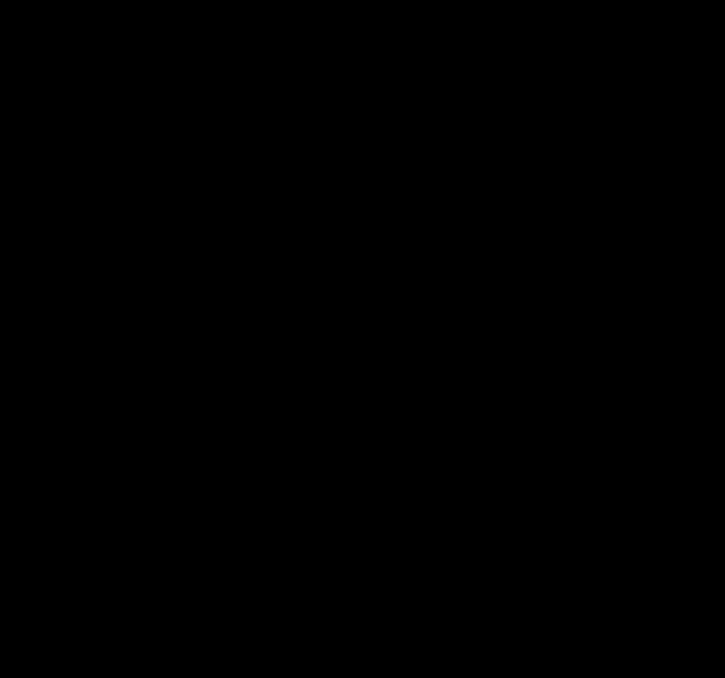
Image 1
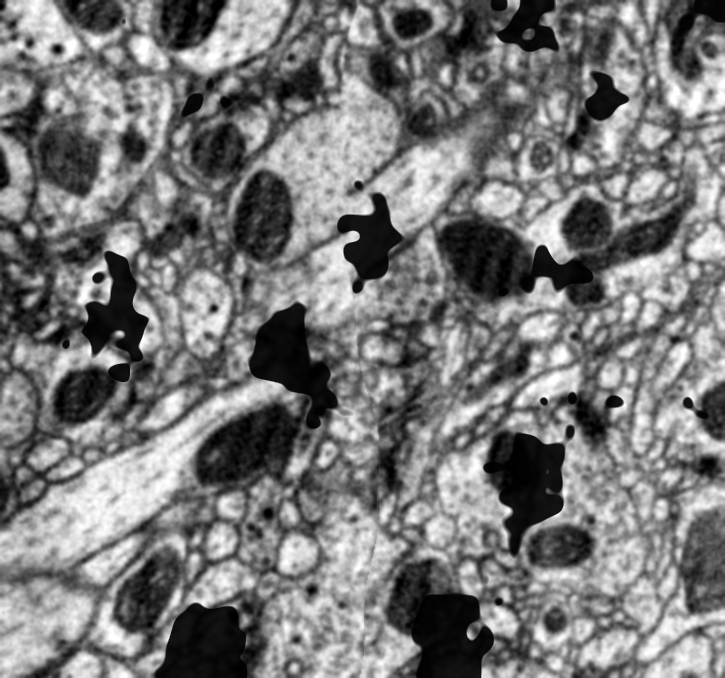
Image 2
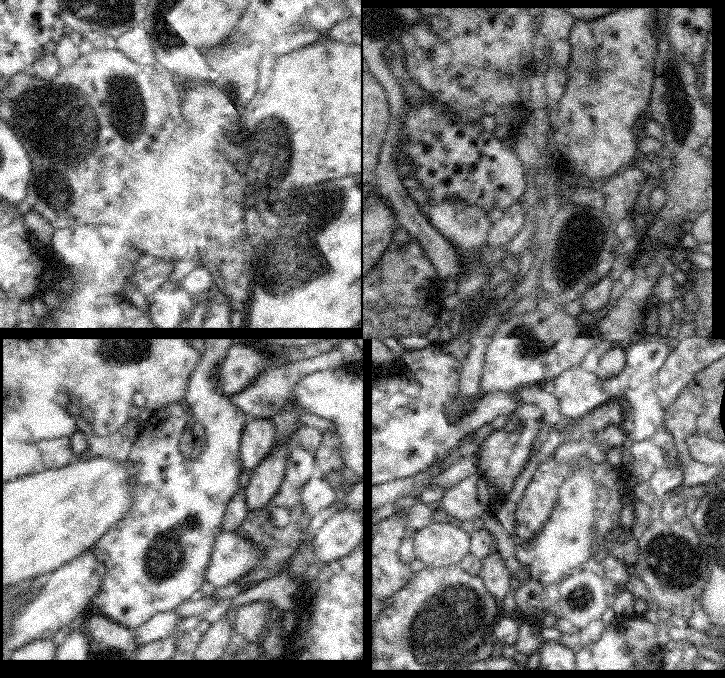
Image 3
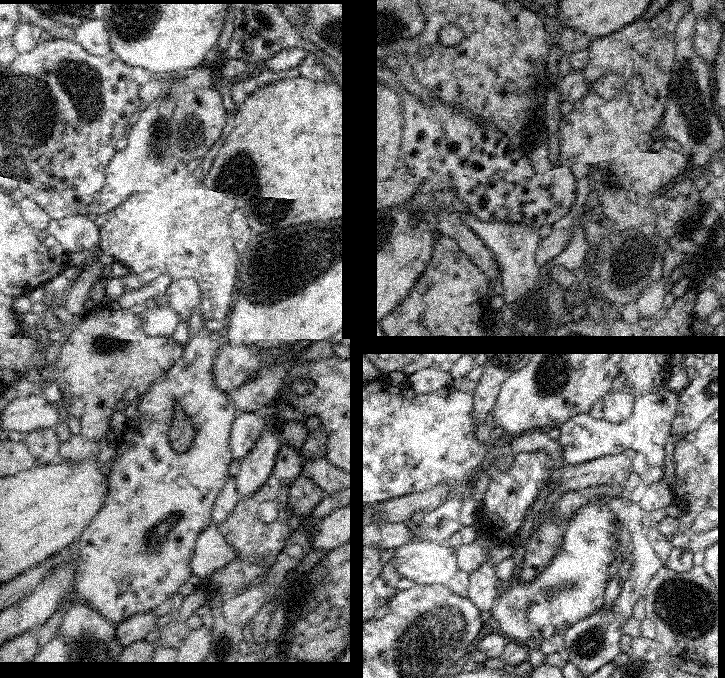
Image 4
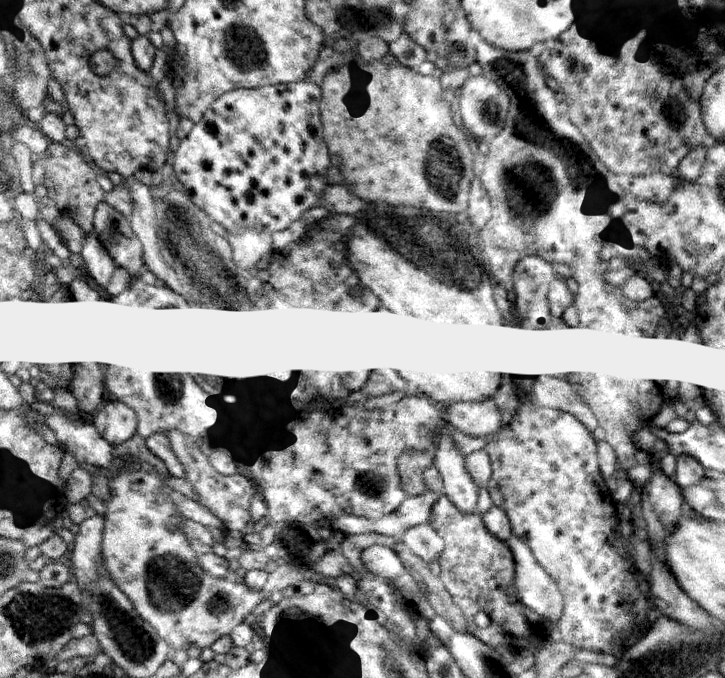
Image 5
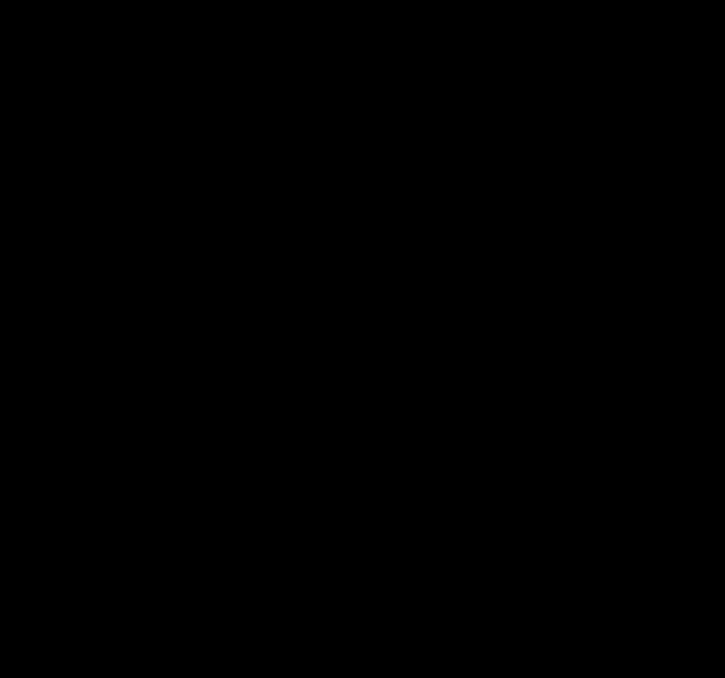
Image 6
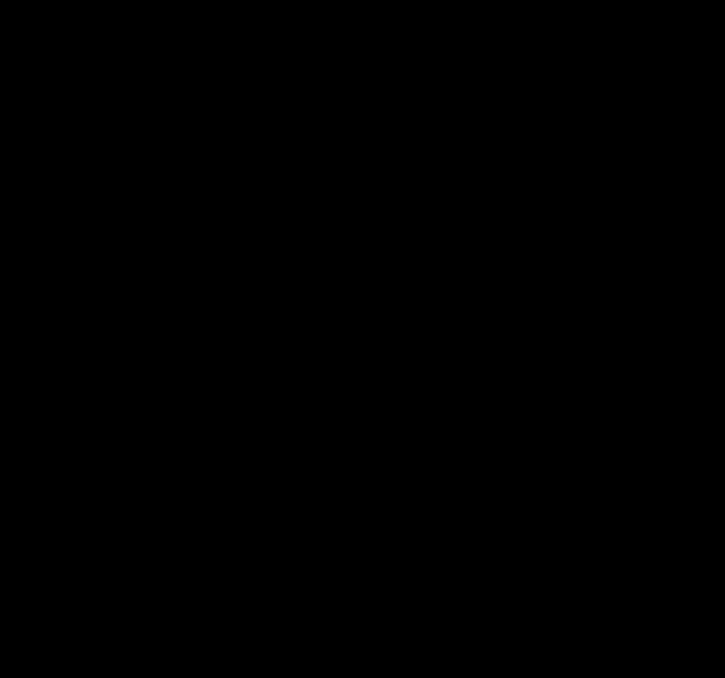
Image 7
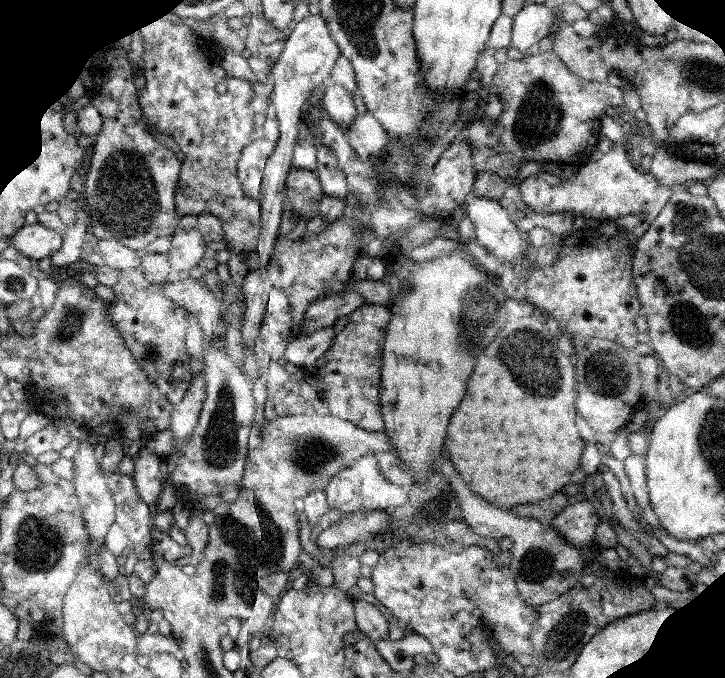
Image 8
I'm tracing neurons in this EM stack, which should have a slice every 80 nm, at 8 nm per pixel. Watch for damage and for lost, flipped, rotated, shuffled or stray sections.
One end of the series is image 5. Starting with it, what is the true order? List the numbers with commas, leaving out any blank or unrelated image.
5, 4, 3, 8, 2

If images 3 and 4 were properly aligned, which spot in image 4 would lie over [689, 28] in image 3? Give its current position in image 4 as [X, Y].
[702, 40]

